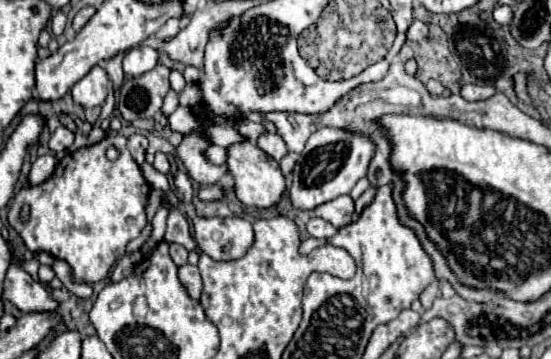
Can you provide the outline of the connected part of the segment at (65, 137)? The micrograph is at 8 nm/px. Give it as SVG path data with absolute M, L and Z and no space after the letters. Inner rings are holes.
M59 126L59 128L51 134L49 148L51 148L53 152L61 152L61 150L65 150L65 148L69 148L69 146L73 144L73 138L75 138L73 132L69 132L65 126Z

